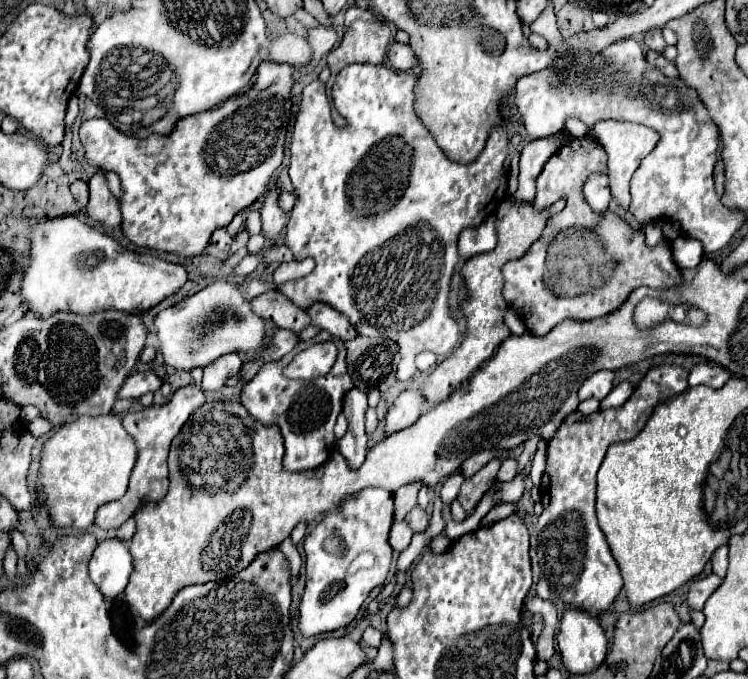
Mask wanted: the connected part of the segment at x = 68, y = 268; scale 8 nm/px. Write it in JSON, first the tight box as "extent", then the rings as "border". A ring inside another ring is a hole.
{"extent":[22,215,186,317],"border":[[[74,215],[44,219],[40,221],[30,239],[30,253],[26,257],[26,267],[22,271],[22,303],[36,317],[50,317],[58,311],[70,311],[78,315],[92,315],[96,311],[126,311],[126,313],[142,313],[154,305],[158,305],[168,295],[174,295],[186,283],[186,269],[182,265],[166,263],[152,255],[142,255],[124,249],[110,235],[100,233],[98,229],[86,225]]]}

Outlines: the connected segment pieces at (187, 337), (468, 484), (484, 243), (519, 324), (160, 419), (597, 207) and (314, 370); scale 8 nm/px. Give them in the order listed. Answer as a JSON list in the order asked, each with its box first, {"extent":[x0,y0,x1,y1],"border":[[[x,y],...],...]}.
[{"extent":[154,281,264,369],"border":[[[214,281],[196,295],[160,311],[154,325],[164,363],[174,369],[206,367],[228,351],[252,355],[264,345],[264,321],[252,313],[250,303],[242,297],[242,287],[228,281]]]},{"extent":[458,459,500,513],"border":[[[492,459],[484,469],[480,469],[476,475],[468,477],[462,483],[460,493],[458,493],[458,503],[466,509],[466,513],[472,513],[478,501],[482,499],[482,495],[494,485],[498,469],[500,469],[500,461]]]},{"extent":[458,217,496,259],"border":[[[494,217],[486,219],[476,229],[466,229],[458,241],[458,253],[464,259],[470,259],[480,253],[492,251],[496,245],[496,231],[494,231]]]},{"extent":[504,307,528,335],"border":[[[508,307],[506,315],[504,315],[504,321],[506,321],[506,325],[510,327],[510,331],[512,331],[514,335],[524,335],[524,333],[528,333],[528,329],[526,329],[526,325],[524,325],[524,319],[522,319],[520,311]]]},{"extent":[96,383,206,529],"border":[[[192,383],[192,385],[180,387],[172,395],[172,399],[166,401],[164,405],[152,405],[152,407],[146,407],[142,411],[130,411],[130,413],[122,415],[124,429],[136,439],[138,459],[136,459],[136,465],[132,469],[130,487],[128,487],[126,495],[116,499],[116,501],[110,501],[110,503],[102,505],[98,509],[98,513],[96,513],[96,525],[100,525],[102,529],[120,527],[124,521],[128,521],[142,507],[142,503],[164,499],[164,495],[166,495],[169,487],[166,459],[168,459],[170,443],[180,433],[180,427],[194,413],[194,409],[200,407],[204,401],[206,401],[206,397],[204,397],[202,389]]]},{"extent":[584,175,612,215],"border":[[[608,175],[588,177],[588,181],[584,183],[584,195],[586,195],[588,205],[598,215],[604,215],[608,205],[610,205],[610,199],[612,199],[612,193],[610,193],[610,187],[608,187]]]},{"extent":[284,341,337,379],"border":[[[332,341],[317,343],[295,356],[284,369],[288,379],[316,379],[330,371],[337,356],[337,348]]]}]

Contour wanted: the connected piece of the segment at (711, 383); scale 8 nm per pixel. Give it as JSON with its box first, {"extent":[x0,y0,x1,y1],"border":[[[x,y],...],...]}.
{"extent":[688,363,730,389],"border":[[[700,363],[690,371],[688,383],[690,383],[690,387],[706,385],[712,389],[720,389],[728,379],[730,379],[730,373],[724,367],[720,367],[716,363]]]}

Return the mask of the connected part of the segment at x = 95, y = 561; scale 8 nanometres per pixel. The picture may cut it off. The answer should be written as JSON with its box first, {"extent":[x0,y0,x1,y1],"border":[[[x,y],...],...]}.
{"extent":[90,541,132,601],"border":[[[102,541],[90,559],[90,579],[98,585],[104,599],[112,601],[124,593],[132,573],[128,541]]]}

